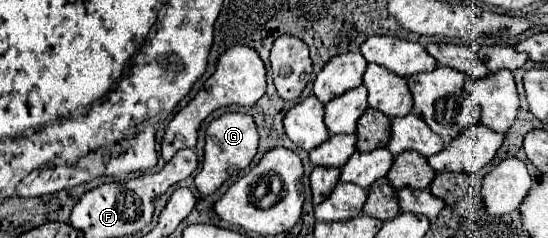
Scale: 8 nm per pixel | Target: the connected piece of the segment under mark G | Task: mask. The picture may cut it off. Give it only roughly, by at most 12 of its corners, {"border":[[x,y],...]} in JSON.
{"border":[[223,113],[207,127],[195,175],[201,195],[245,169],[259,135],[251,115]]}

